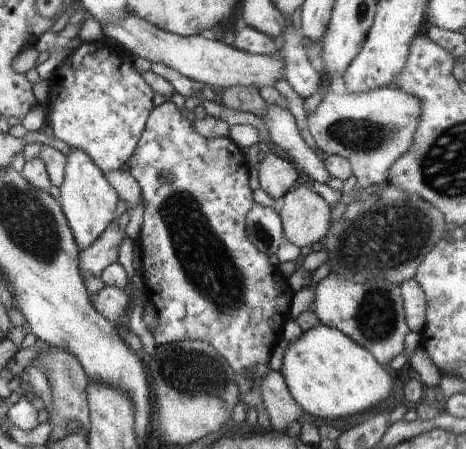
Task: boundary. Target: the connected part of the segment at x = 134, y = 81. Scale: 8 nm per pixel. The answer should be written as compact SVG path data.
M104 40L96 42L81 41L80 46L66 53L64 62L61 64L61 67L55 69L53 77L50 81L50 92L48 93L48 99L44 106L46 108L46 123L51 126L52 134L57 139L64 141L70 148L83 150L83 153L86 153L91 158L91 161L95 163L102 172L114 172L120 170L123 166L126 166L126 161L130 159L137 147L137 142L144 130L147 118L155 107L153 104L153 89L147 84L147 82L145 82L142 75L134 68L132 60L131 56L113 47L113 45L105 43Z

